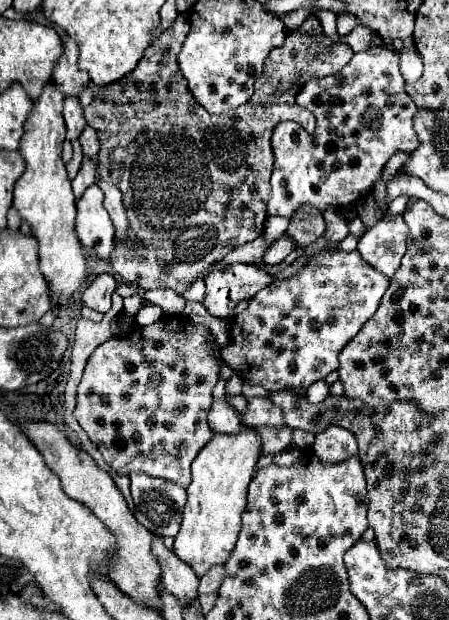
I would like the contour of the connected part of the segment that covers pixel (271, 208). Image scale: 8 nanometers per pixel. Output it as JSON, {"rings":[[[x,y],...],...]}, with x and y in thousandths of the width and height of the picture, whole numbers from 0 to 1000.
{"rings":[[[822,77],[786,87],[782,100],[755,116],[710,129],[688,129],[661,152],[661,168],[679,171],[702,184],[706,206],[697,216],[675,213],[661,197],[626,197],[612,203],[604,235],[612,248],[612,274],[604,287],[604,319],[595,326],[599,345],[648,348],[666,332],[693,329],[706,339],[728,332],[791,334],[791,326],[822,306],[831,306],[853,268],[880,245],[920,245],[933,235],[920,210],[920,187],[929,181],[924,165],[902,148],[902,129],[889,116],[893,90],[871,77]]]}

